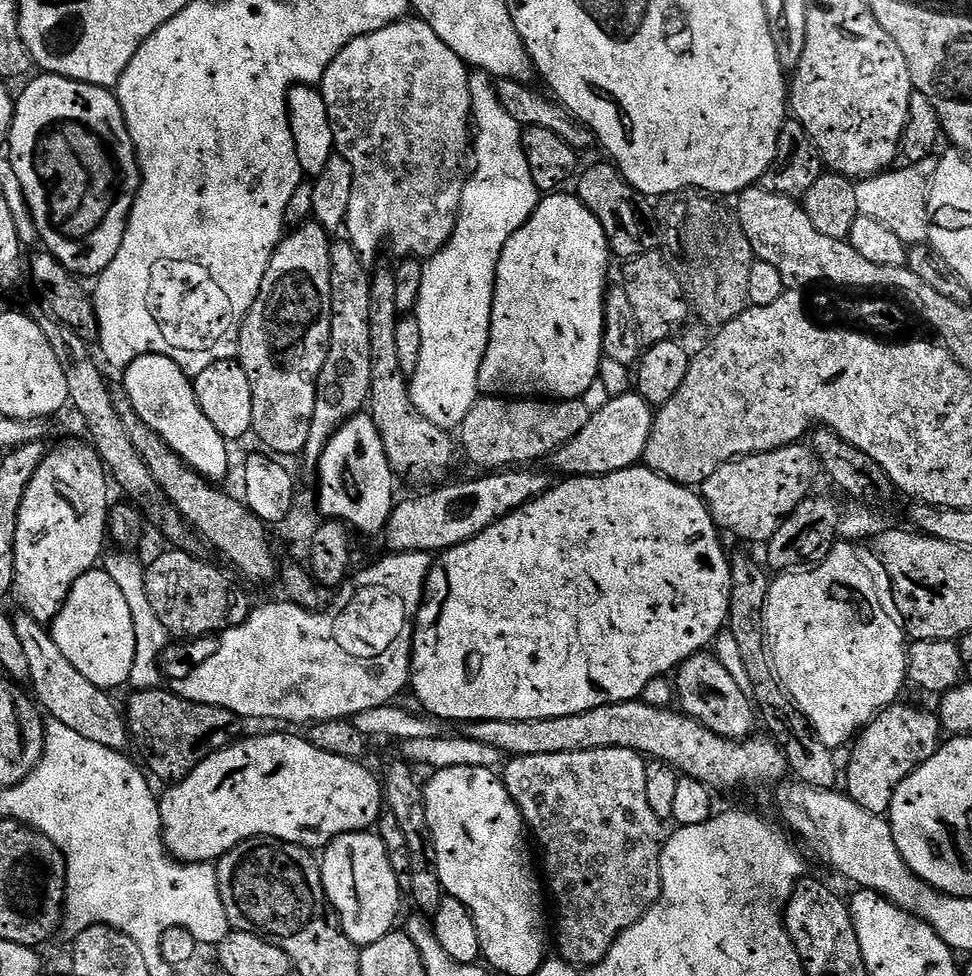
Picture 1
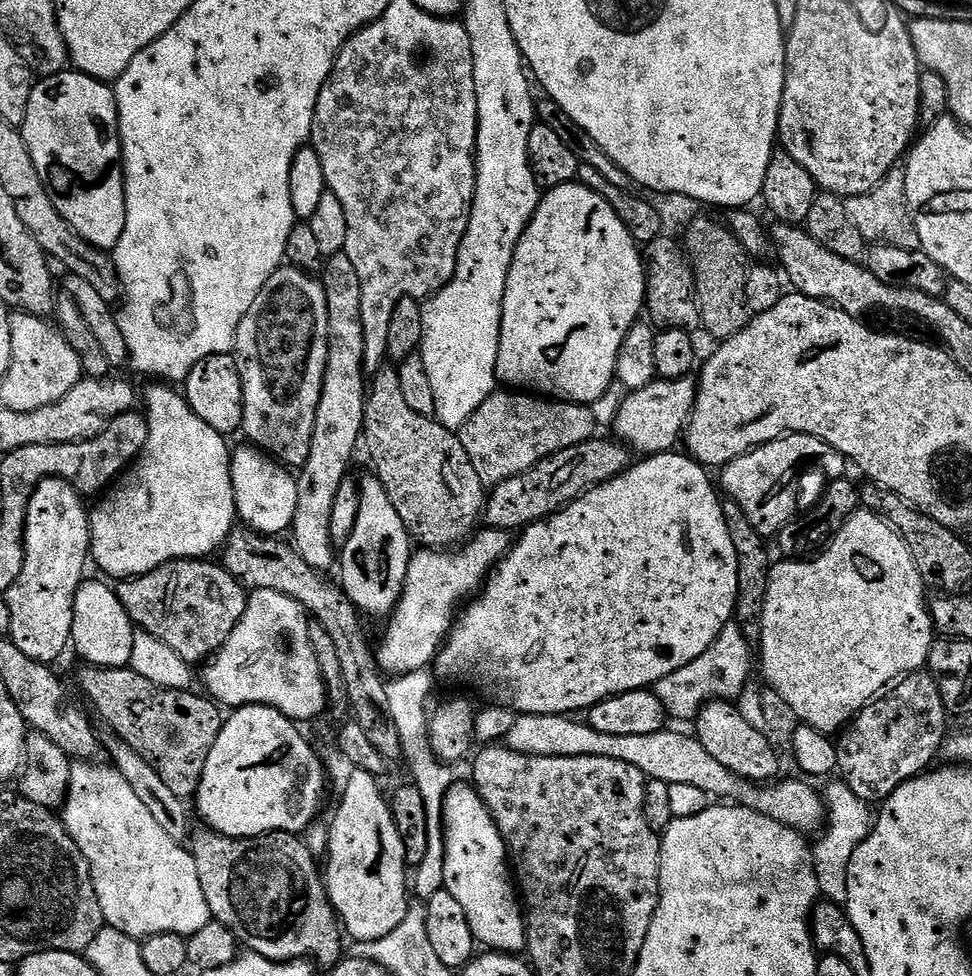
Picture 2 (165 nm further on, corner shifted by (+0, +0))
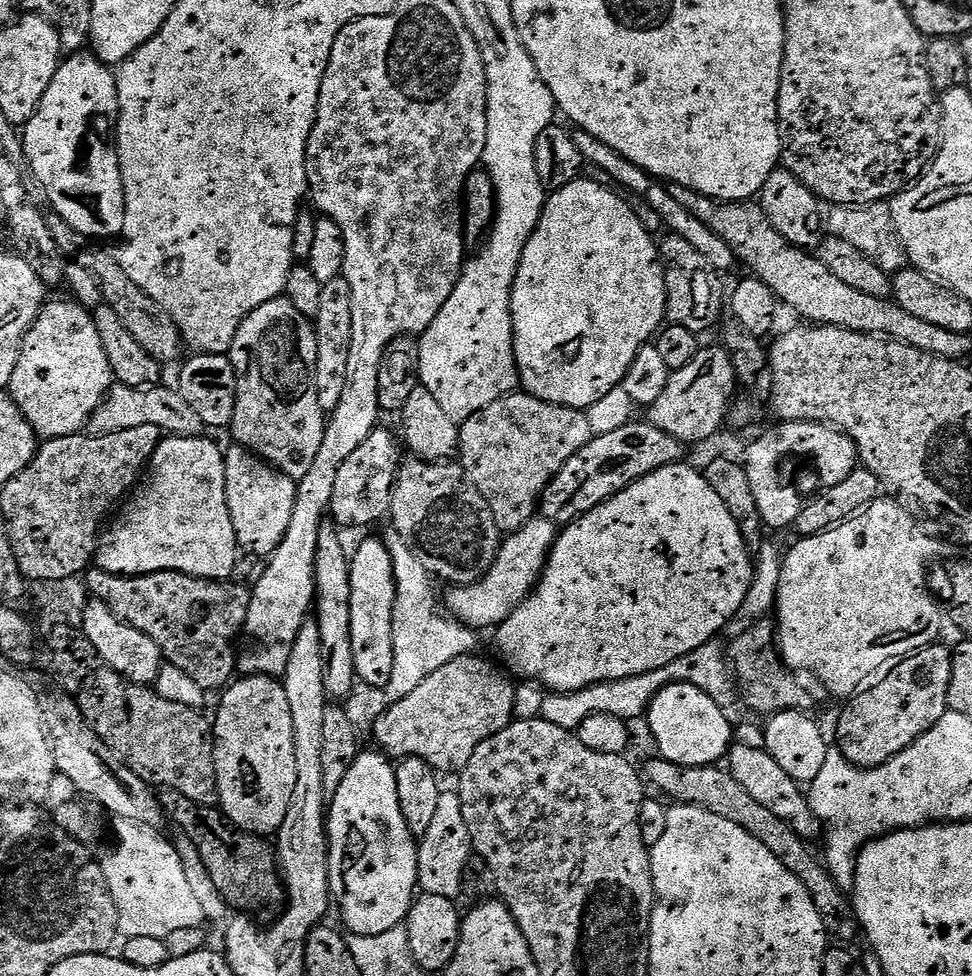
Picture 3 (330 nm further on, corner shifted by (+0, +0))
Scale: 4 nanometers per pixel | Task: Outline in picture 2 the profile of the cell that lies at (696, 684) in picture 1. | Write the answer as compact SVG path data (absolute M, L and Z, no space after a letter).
M712 700L694 721L694 735L702 747L711 754L726 770L734 770L747 780L771 782L781 775L781 757L764 737L763 731L754 729L742 718L737 705L727 700Z

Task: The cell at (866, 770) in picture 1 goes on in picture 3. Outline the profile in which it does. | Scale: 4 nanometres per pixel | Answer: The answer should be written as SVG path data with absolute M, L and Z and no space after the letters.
M944 642L927 644L912 655L895 661L875 683L851 697L847 701L848 708L841 710L840 721L836 724L840 753L859 768L877 768L902 754L902 750L922 738L926 730L950 711L948 687L951 669L952 648Z

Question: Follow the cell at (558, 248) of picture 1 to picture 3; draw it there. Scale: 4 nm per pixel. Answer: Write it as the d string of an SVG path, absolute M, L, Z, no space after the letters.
M581 178L570 182L570 186L562 186L555 189L545 199L544 209L538 218L538 226L534 230L534 234L530 234L530 242L526 242L526 250L522 250L522 262L518 266L518 274L514 278L514 290L512 291L512 337L514 338L514 354L516 355L516 370L518 373L518 384L523 391L529 392L534 398L542 398L542 402L554 402L558 406L570 406L571 408L579 408L587 410L590 406L594 406L594 402L598 402L598 398L610 394L610 390L621 387L626 378L626 374L630 370L630 366L634 362L634 358L638 354L638 350L642 350L645 344L649 343L659 333L662 325L665 323L666 317L666 282L664 281L664 266L660 262L660 249L657 241L654 239L653 233L646 230L646 226L642 226L642 222L638 222L638 218L634 214L631 203L627 199L623 200L619 196L619 191L611 192L613 189L606 184L599 184L590 178Z

